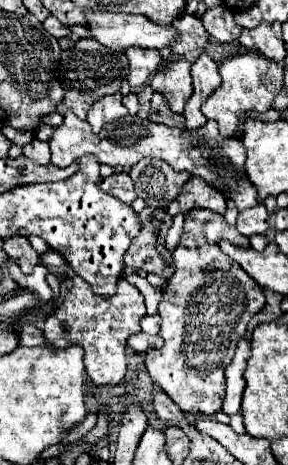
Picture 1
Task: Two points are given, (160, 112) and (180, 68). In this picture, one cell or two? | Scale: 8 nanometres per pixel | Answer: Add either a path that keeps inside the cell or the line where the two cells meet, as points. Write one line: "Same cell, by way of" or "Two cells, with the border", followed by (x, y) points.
Two cells, with the border (154, 91), (160, 92), (165, 97), (165, 100), (167, 100), (168, 105), (171, 107), (171, 110), (173, 110), (173, 112), (183, 115)

